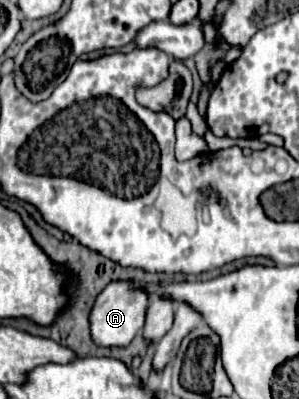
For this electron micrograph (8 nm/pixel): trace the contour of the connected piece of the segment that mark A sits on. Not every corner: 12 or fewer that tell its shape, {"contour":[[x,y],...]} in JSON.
{"contour":[[113,280],[91,312],[99,346],[127,346],[145,324],[149,292]]}

